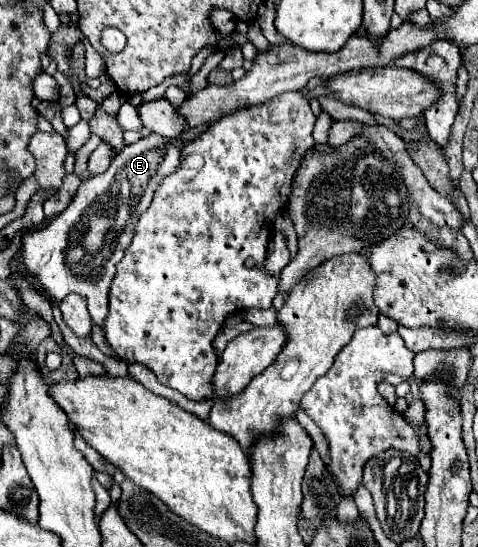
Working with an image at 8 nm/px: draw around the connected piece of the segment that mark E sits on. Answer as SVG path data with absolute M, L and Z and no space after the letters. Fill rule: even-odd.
M152 133L120 151L106 173L94 175L78 187L66 211L48 221L48 225L22 237L22 255L16 259L18 269L28 271L40 291L48 293L56 303L70 293L84 297L94 323L104 327L116 263L124 257L136 221L150 207L156 183L180 165L182 147L174 143L176 139Z

